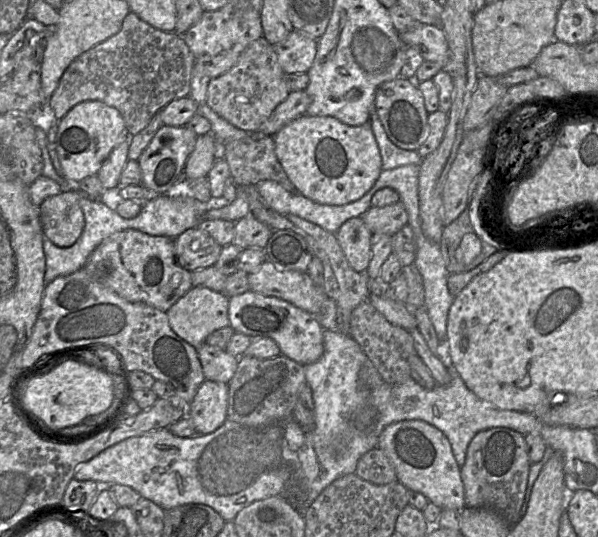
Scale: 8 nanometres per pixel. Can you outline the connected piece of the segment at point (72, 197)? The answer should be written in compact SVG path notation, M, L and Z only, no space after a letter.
M80 191L61 192L58 195L46 198L39 206L40 221L43 230L43 239L46 237L53 244L61 248L67 248L76 243L81 236L85 219L79 204Z

